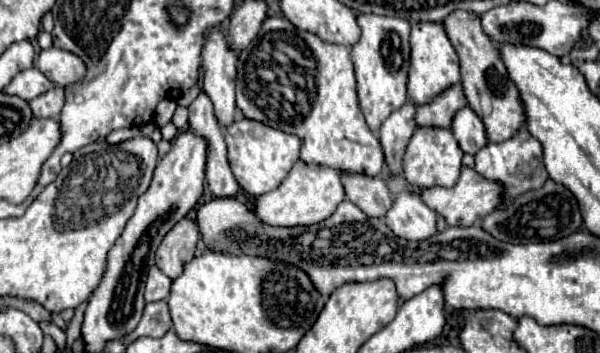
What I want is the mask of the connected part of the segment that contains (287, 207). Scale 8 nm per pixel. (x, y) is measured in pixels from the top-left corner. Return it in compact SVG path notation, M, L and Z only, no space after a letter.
M298 160L284 182L256 200L256 216L270 226L310 226L334 214L334 208L344 200L344 188L334 168L306 164Z

